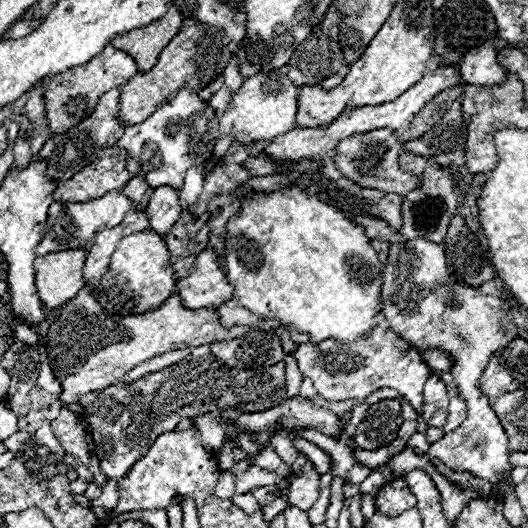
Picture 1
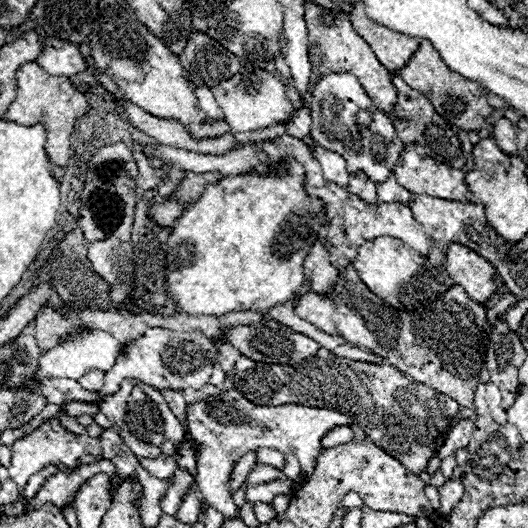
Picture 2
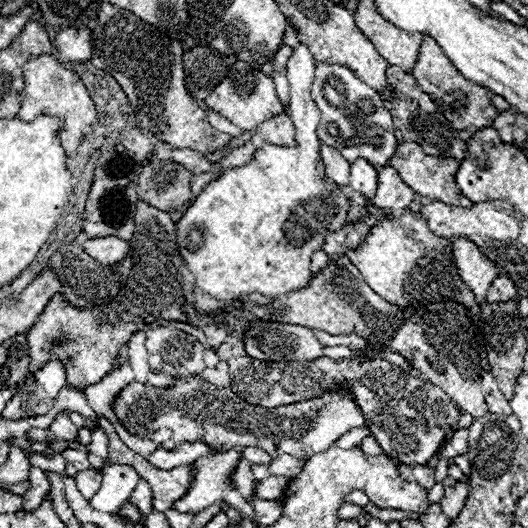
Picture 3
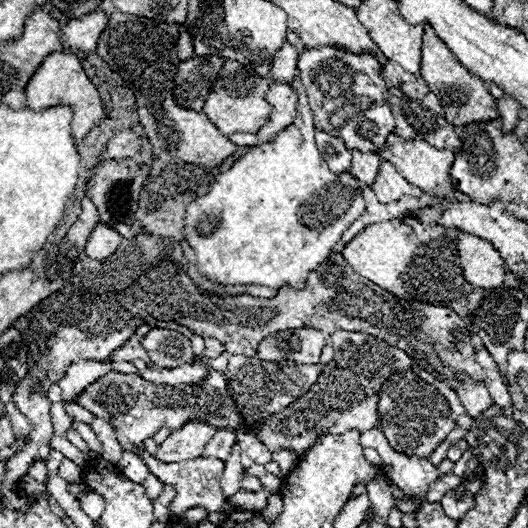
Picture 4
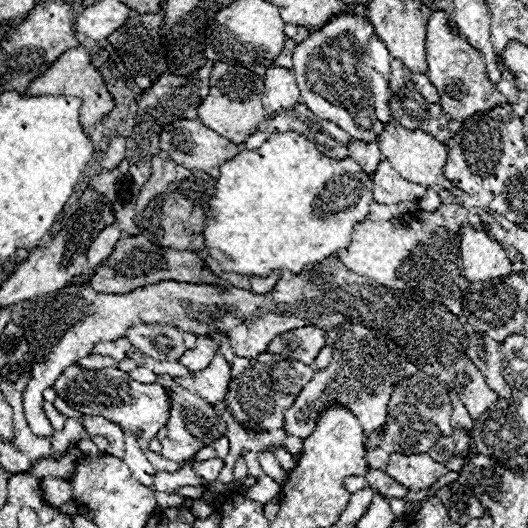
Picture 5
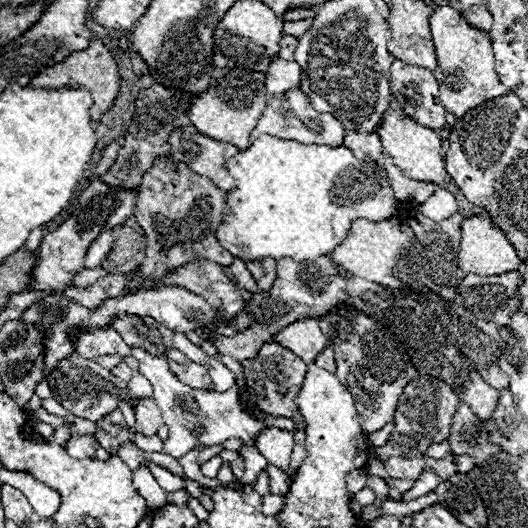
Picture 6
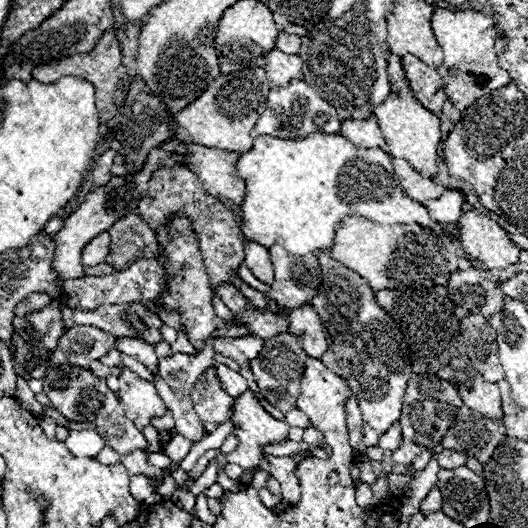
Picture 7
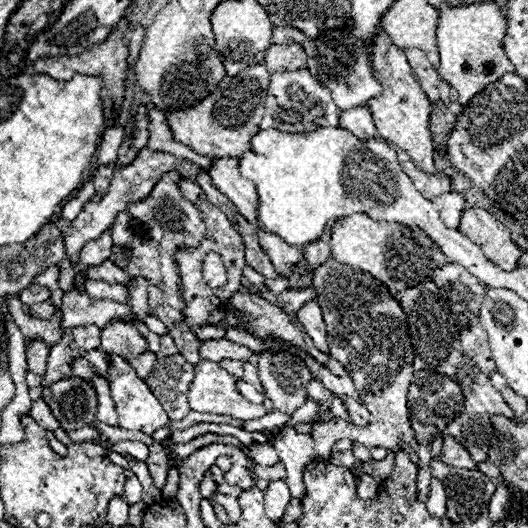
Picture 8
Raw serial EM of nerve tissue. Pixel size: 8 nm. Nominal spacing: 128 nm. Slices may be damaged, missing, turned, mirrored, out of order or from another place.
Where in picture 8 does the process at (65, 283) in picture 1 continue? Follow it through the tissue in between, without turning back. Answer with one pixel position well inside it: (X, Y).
(478, 224)

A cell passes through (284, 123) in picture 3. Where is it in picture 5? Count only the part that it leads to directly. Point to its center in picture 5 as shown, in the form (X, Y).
(281, 89)

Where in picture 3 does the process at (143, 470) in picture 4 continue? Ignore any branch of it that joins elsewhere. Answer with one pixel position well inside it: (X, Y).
(119, 482)

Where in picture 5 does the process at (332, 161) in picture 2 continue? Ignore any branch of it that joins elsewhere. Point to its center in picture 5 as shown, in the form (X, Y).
(327, 136)

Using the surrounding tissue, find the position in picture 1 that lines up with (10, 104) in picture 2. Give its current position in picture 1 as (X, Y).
(517, 104)

